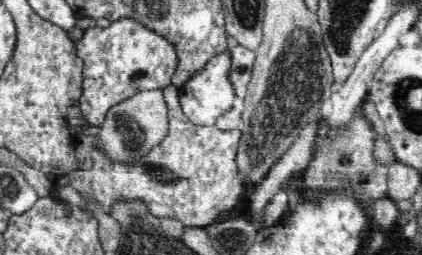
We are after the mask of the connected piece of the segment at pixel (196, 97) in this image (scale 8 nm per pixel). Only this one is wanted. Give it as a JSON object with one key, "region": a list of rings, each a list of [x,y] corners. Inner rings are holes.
{"region":[[[226,49],[210,58],[204,70],[200,70],[185,85],[178,87],[180,106],[194,125],[204,127],[215,125],[218,117],[233,109],[236,95],[234,86],[230,85],[230,78],[227,77],[228,72],[230,72],[230,50]]]}

